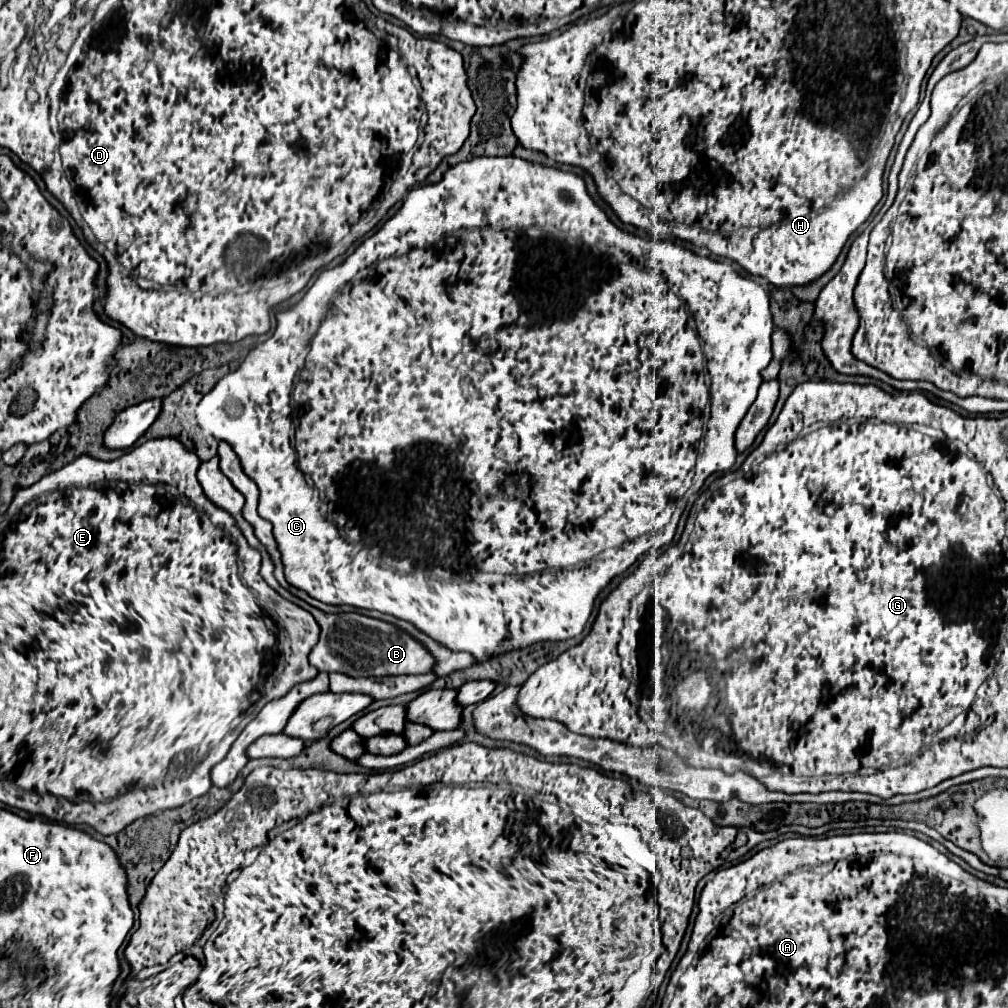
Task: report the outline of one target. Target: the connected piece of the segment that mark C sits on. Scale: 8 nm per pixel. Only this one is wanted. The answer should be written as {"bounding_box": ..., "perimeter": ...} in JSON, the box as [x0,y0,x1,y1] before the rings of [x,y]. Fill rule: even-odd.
{"bounding_box":[197,155,775,663],"perimeter":[[[513,155],[511,157],[479,157],[479,159],[471,159],[471,161],[457,163],[435,185],[425,185],[425,187],[417,187],[417,189],[409,191],[403,207],[377,233],[373,233],[369,239],[365,239],[355,249],[355,253],[347,257],[345,263],[341,263],[341,265],[337,265],[333,269],[325,269],[317,277],[317,281],[313,283],[313,287],[305,293],[305,297],[297,305],[293,305],[287,311],[277,313],[277,329],[275,329],[273,337],[267,339],[265,343],[257,345],[245,357],[245,361],[239,365],[239,369],[235,369],[233,373],[227,373],[223,379],[217,381],[217,385],[201,399],[201,403],[197,407],[197,421],[217,441],[227,441],[231,445],[231,449],[237,453],[237,457],[241,461],[241,467],[243,467],[245,475],[251,477],[257,483],[259,493],[261,493],[261,497],[259,497],[259,515],[273,525],[273,535],[275,535],[275,541],[277,541],[279,551],[281,551],[281,559],[283,559],[283,565],[285,565],[285,579],[287,579],[289,585],[305,591],[307,595],[311,595],[317,601],[329,603],[329,605],[351,605],[351,607],[361,607],[361,609],[375,609],[375,611],[393,615],[397,619],[405,619],[411,625],[415,625],[421,633],[425,633],[433,641],[441,643],[443,647],[447,647],[447,649],[451,649],[455,653],[457,651],[465,651],[465,653],[469,653],[475,659],[475,663],[483,663],[489,657],[497,657],[497,655],[505,655],[509,651],[525,649],[525,647],[529,647],[529,645],[533,645],[537,641],[565,641],[565,639],[577,637],[585,629],[585,623],[587,623],[587,619],[589,619],[589,615],[593,611],[595,597],[599,595],[601,589],[605,589],[605,585],[615,575],[625,573],[641,555],[646,554],[651,549],[657,551],[671,544],[679,519],[688,501],[683,495],[691,487],[691,479],[693,479],[692,486],[702,487],[705,480],[711,474],[717,471],[727,472],[733,467],[733,463],[735,463],[735,457],[737,457],[737,451],[735,451],[735,429],[741,423],[741,419],[745,417],[745,413],[751,407],[751,403],[755,401],[757,389],[759,389],[759,385],[763,381],[761,379],[761,371],[771,361],[771,333],[773,333],[773,329],[775,329],[775,325],[771,321],[771,311],[769,311],[769,293],[759,283],[755,283],[753,279],[741,277],[733,269],[731,263],[727,263],[727,261],[713,261],[709,257],[699,257],[699,255],[691,253],[689,249],[683,249],[683,247],[679,247],[679,245],[675,245],[671,241],[649,241],[649,239],[631,235],[627,231],[621,231],[619,227],[615,227],[607,219],[607,215],[603,213],[603,209],[589,197],[589,193],[585,191],[583,179],[577,177],[577,175],[573,175],[573,173],[565,173],[565,171],[559,171],[559,169],[553,169],[553,167],[539,167],[539,165],[533,165],[533,163],[523,161],[519,157],[513,157]],[[685,305],[689,307],[689,313],[691,313],[691,317],[697,323],[697,333],[687,327],[687,311],[685,311]],[[703,357],[707,359],[707,371],[711,375],[711,389],[709,389],[709,393],[705,393],[705,361],[703,361]],[[301,368],[303,368],[303,371],[299,375],[299,383],[293,387],[297,369]],[[707,399],[711,399],[711,415],[709,415],[709,423],[707,423],[705,445],[703,445],[703,449],[699,449],[699,457],[697,457],[697,447],[699,447],[699,441],[703,437],[703,425],[705,425],[705,419],[703,417],[705,417]],[[365,465],[377,465],[379,477],[373,477],[373,473],[369,469],[365,469]],[[301,471],[313,479],[313,483],[315,483],[317,489],[313,489],[313,487],[307,485],[307,481],[305,481],[305,477],[303,477]],[[317,491],[321,493],[321,501],[325,501],[327,507],[331,507],[329,513],[335,517],[335,521],[339,525],[357,526],[348,530],[337,529],[337,525],[333,525],[333,521],[327,521],[327,509],[321,507],[321,501],[317,497]]]}

